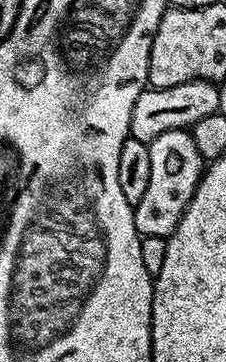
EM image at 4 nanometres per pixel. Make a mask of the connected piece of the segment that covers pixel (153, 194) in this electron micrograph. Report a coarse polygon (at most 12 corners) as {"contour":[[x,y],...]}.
{"contour":[[189,130],[147,145],[151,180],[133,207],[144,237],[168,239],[207,160]]}

